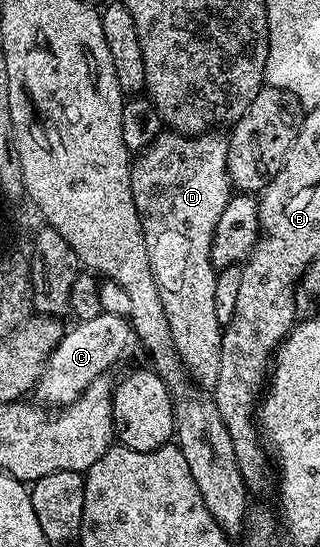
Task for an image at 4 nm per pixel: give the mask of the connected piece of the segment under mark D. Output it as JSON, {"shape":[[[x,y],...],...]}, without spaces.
{"shape":[[[211,129],[200,135],[182,135],[179,131],[163,130],[146,147],[133,156],[130,169],[130,188],[132,189],[132,201],[136,205],[136,213],[142,222],[144,233],[144,245],[148,249],[148,261],[152,265],[152,273],[156,277],[156,285],[160,289],[160,301],[164,305],[164,313],[168,317],[168,325],[172,325],[172,337],[176,349],[182,358],[182,364],[186,367],[186,374],[194,378],[195,383],[203,389],[212,389],[220,377],[220,353],[222,352],[222,335],[224,325],[216,317],[216,281],[218,271],[214,266],[212,252],[214,249],[214,234],[218,232],[218,226],[222,220],[224,209],[232,201],[232,184],[230,181],[230,141],[225,134]]]}

